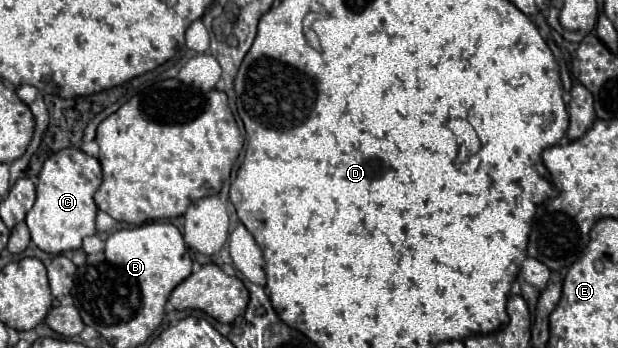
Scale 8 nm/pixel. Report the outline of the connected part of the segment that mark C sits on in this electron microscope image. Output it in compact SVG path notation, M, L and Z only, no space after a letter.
M65 148L49 156L39 172L37 200L27 212L27 226L31 240L49 254L61 254L67 250L81 248L85 236L95 234L95 214L97 206L93 194L101 184L101 164L97 158L85 154L79 148Z

